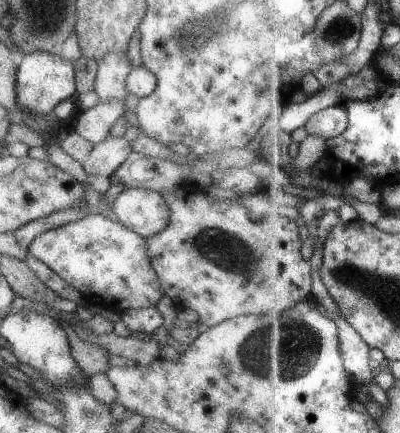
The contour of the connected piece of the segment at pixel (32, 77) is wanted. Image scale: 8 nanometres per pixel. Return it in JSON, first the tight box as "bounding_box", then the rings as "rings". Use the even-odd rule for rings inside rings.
{"bounding_box":[16,52,76,116],"rings":[[[33,52],[25,54],[16,70],[17,106],[20,111],[29,110],[35,116],[53,114],[55,106],[70,97],[76,97],[75,68],[59,53]]]}

